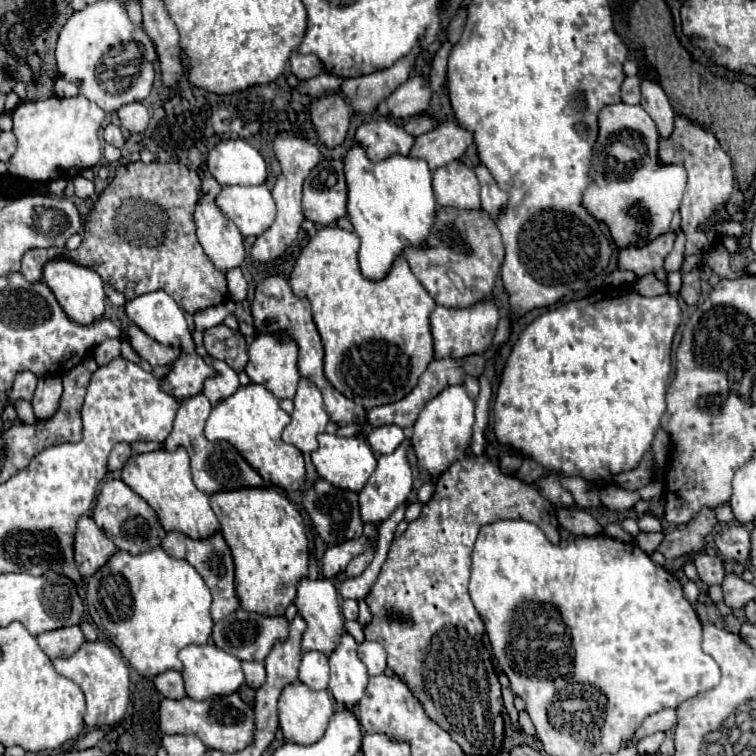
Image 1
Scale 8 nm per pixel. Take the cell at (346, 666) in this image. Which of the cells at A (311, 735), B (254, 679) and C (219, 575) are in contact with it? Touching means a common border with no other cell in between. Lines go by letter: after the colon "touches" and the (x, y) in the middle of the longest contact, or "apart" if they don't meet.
A: touches (332, 696)
B: apart
C: apart

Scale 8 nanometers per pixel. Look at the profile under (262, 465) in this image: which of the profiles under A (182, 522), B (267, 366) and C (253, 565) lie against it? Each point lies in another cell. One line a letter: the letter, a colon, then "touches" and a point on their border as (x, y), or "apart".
A: apart
B: touches (266, 389)
C: touches (278, 488)

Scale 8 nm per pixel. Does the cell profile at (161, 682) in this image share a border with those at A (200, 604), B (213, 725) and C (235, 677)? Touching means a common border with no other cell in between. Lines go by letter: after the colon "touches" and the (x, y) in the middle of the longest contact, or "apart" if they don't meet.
A: touches (167, 670)
B: touches (173, 698)
C: touches (183, 683)

